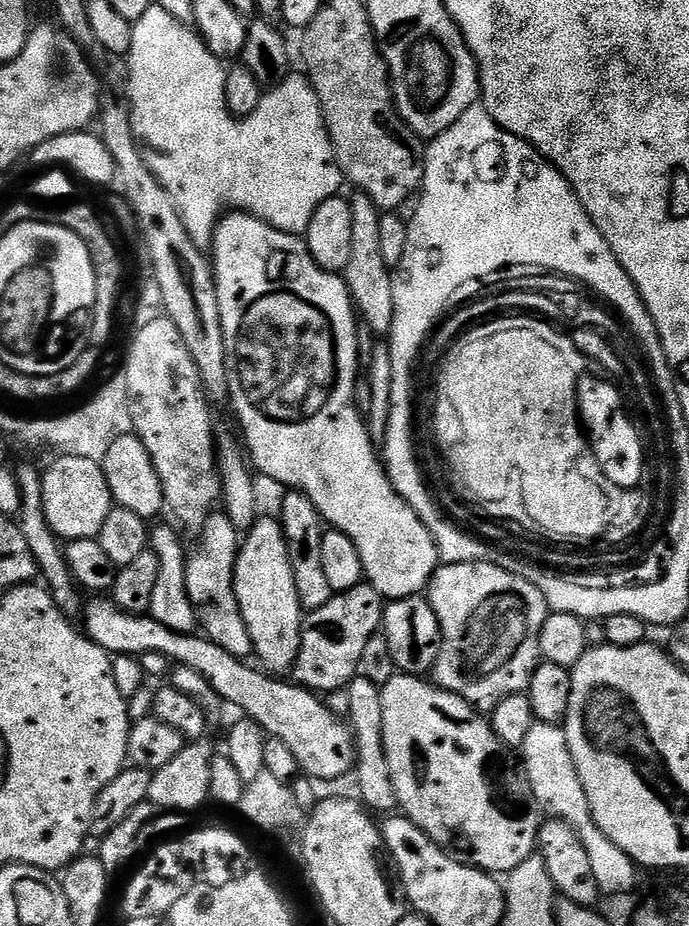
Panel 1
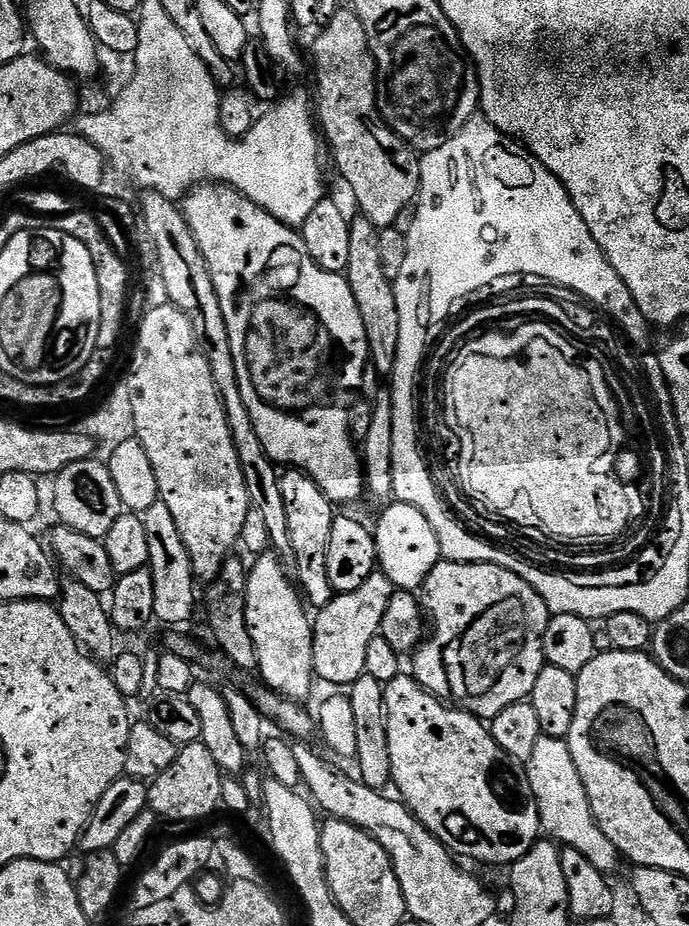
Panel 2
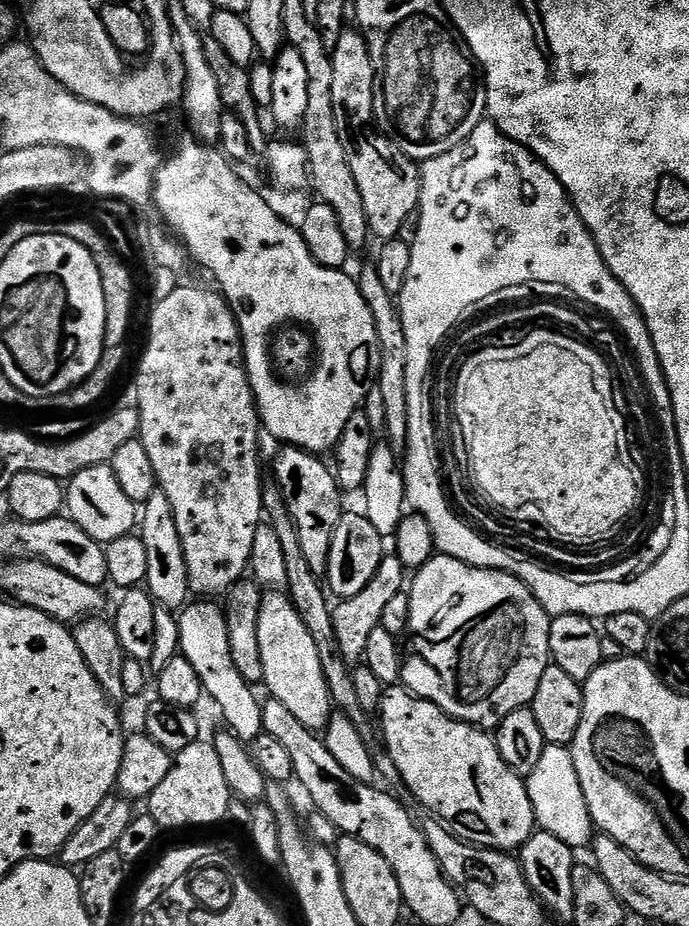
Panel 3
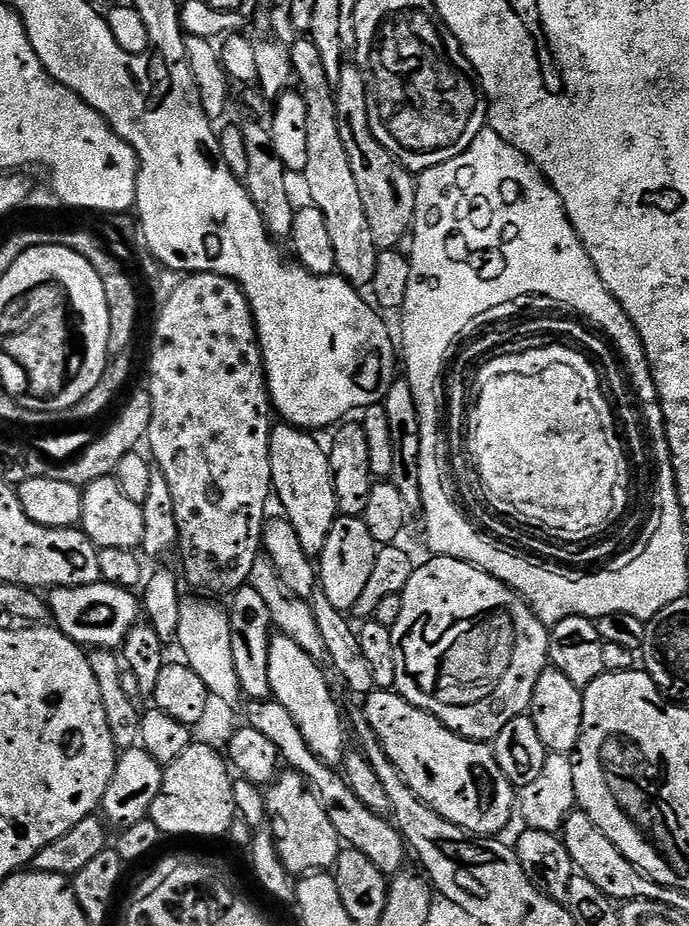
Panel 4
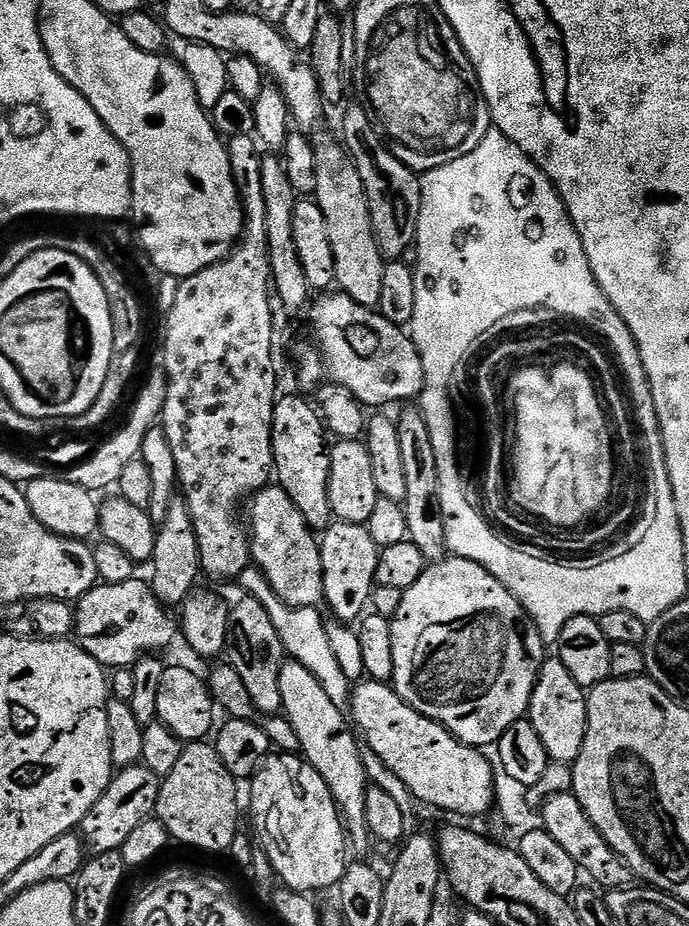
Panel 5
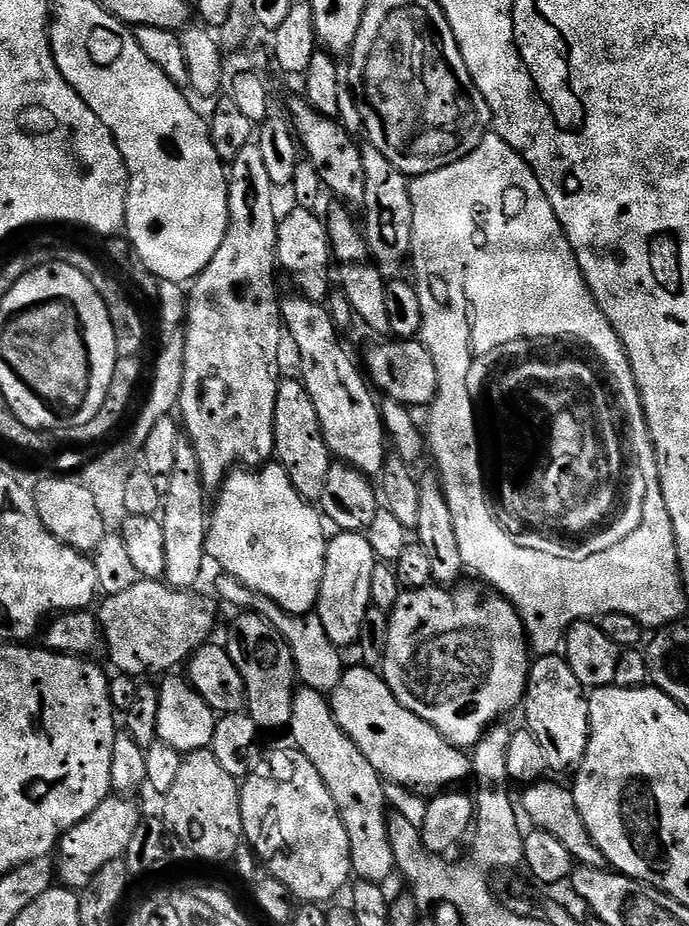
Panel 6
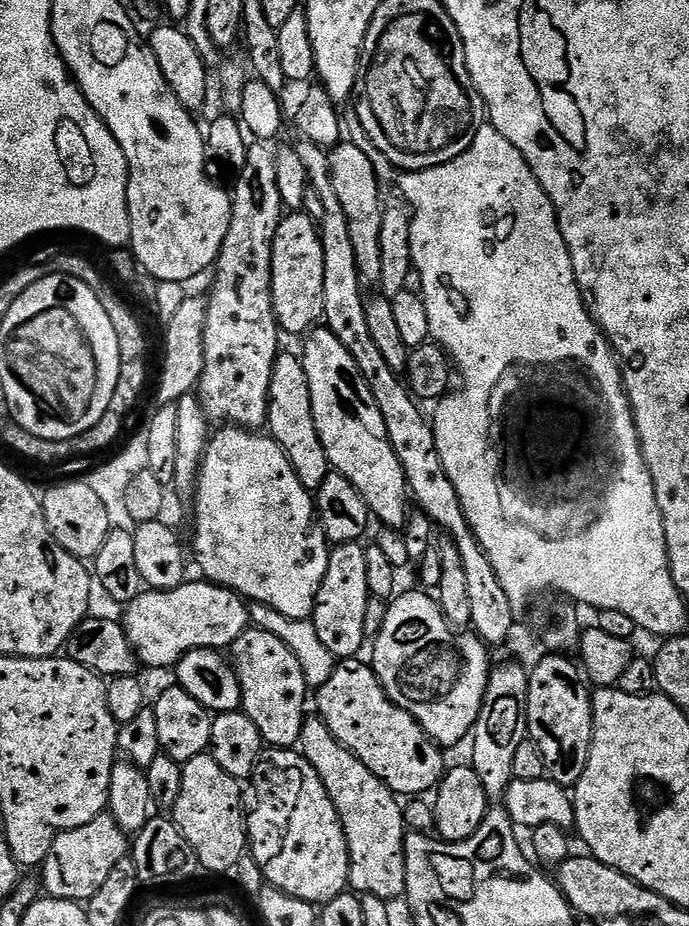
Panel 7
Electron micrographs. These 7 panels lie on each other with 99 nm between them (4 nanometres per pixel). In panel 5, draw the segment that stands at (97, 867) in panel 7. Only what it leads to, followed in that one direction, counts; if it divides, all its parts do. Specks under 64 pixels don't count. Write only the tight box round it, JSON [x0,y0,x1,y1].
[79,763,161,856]

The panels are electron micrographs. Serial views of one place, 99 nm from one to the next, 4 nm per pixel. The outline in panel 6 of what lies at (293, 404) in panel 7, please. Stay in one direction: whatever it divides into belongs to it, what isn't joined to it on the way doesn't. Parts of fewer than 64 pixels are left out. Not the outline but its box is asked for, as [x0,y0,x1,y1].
[274,378,334,498]

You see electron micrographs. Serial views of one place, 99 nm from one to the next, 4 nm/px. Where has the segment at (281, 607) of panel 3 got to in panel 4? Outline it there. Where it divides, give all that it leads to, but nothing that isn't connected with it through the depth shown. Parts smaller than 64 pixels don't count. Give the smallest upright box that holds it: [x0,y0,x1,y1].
[270,634,346,766]

